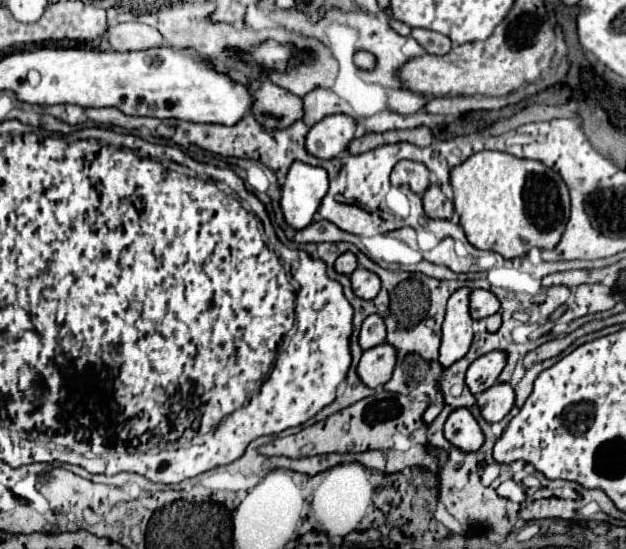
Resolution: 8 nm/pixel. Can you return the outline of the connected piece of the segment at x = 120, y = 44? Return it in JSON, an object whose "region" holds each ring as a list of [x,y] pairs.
{"region":[[[117,23],[105,33],[105,39],[115,51],[139,51],[149,47],[161,47],[163,37],[155,27],[143,23]]]}

